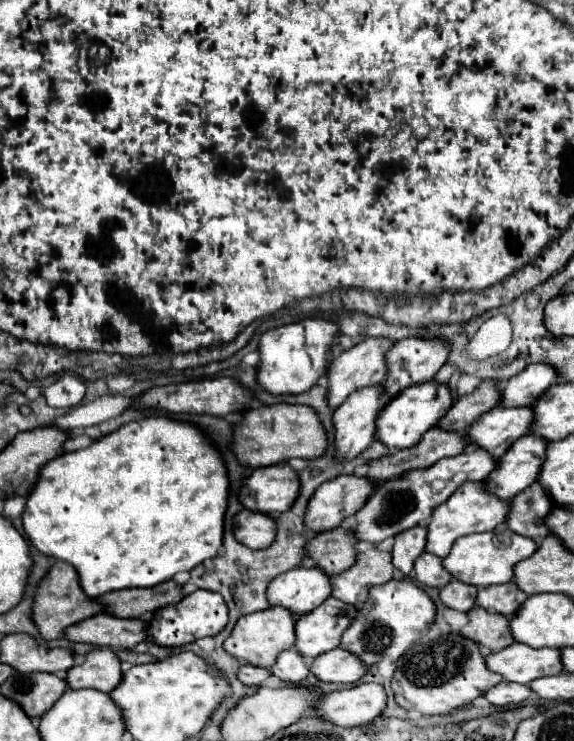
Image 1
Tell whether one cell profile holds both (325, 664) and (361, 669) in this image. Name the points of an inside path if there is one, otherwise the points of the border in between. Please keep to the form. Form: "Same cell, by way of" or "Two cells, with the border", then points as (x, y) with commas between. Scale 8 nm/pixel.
Same cell, by way of (343, 668)

